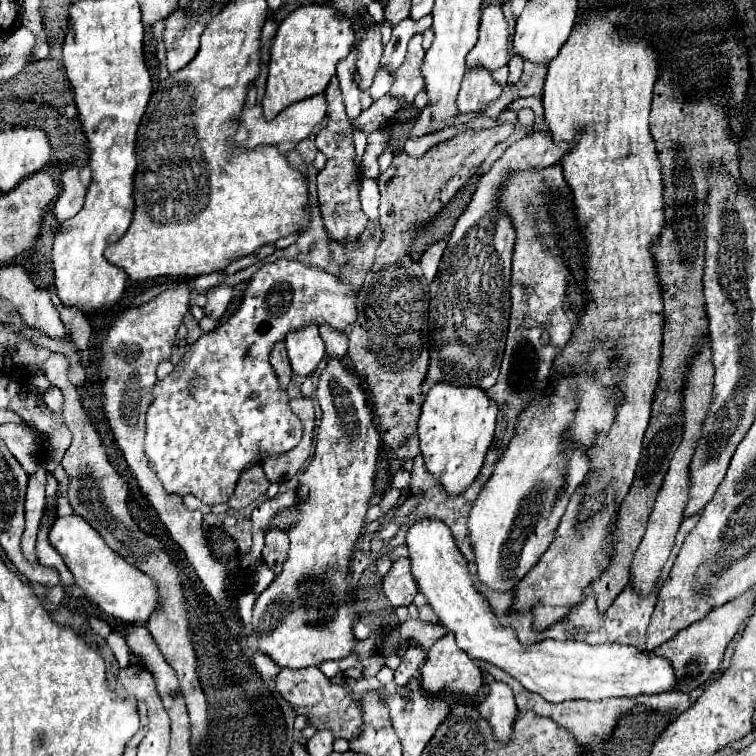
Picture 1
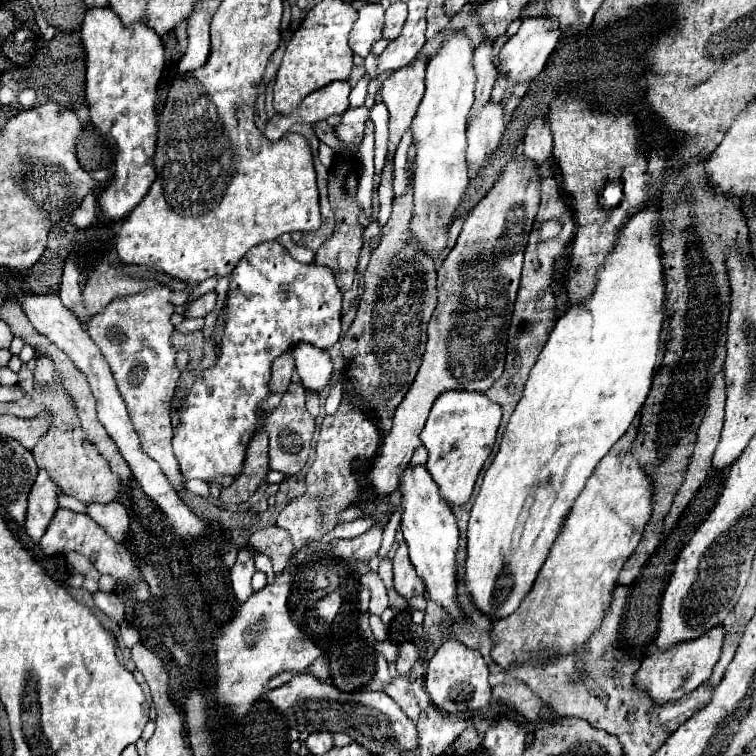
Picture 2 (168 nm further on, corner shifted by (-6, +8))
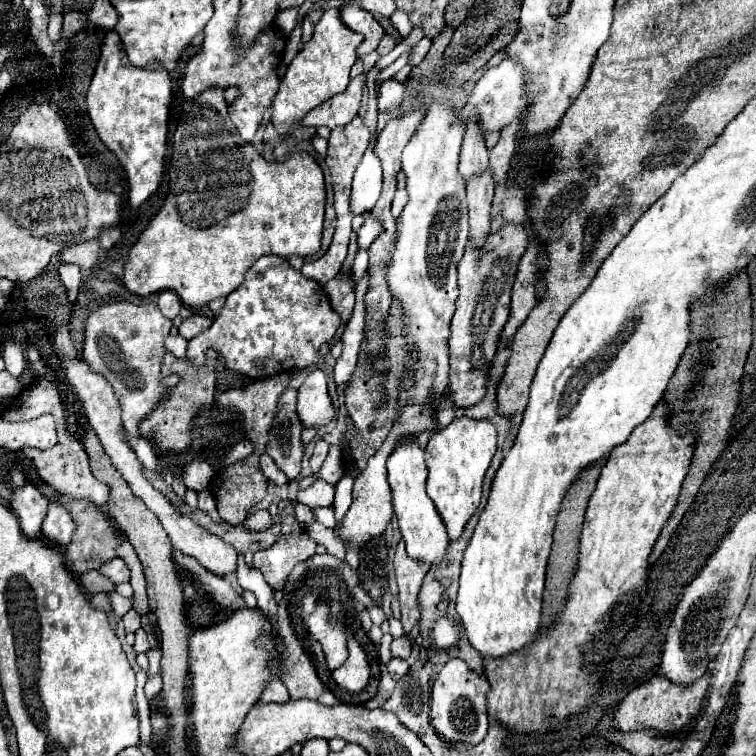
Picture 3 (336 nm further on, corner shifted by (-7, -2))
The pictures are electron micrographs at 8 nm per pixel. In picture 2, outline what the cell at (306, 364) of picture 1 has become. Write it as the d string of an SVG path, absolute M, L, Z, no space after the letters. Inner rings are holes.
M297 344L293 348L293 356L297 364L297 374L305 390L321 394L331 380L333 364L329 354L325 350L313 348L311 344Z

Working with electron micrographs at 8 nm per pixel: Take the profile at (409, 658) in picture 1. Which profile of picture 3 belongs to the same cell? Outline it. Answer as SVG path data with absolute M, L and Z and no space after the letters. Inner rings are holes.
M392 658L388 664L388 672L394 680L400 680L408 670L410 670L410 664L408 660L402 660L402 658Z

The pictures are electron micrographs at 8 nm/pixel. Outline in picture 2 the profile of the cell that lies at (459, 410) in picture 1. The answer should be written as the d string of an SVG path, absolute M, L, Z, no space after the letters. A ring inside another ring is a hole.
M445 392L441 394L421 432L421 442L429 452L425 468L439 488L439 496L449 506L465 506L471 498L475 480L489 458L497 428L501 422L501 406L479 392Z

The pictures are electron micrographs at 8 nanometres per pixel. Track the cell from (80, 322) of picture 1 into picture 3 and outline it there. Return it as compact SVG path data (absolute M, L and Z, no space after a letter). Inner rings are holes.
M62 264L58 268L58 274L60 274L60 280L68 292L68 300L70 302L76 302L76 296L78 296L78 288L80 288L80 282L82 282L82 272L76 264Z

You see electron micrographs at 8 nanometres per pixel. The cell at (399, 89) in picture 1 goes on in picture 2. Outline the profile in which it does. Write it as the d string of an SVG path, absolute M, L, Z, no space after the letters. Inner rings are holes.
M417 58L405 68L395 70L381 86L381 98L389 110L389 154L393 158L395 146L409 130L411 120L419 108L425 92L425 60Z

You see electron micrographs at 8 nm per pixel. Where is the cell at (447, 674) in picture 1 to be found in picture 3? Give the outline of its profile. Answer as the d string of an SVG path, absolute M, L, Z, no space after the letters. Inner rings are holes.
M450 658L442 666L430 696L430 722L436 734L446 738L448 742L466 742L470 746L478 744L490 728L490 718L486 710L488 690L490 690L490 684L486 676L470 670L464 660Z

